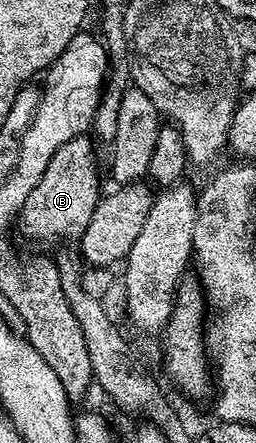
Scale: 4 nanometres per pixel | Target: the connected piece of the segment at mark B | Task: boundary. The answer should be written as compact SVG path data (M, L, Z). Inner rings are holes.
M89 138L67 140L50 159L41 182L30 192L18 217L18 226L24 229L26 237L56 244L61 240L78 240L86 232L86 224L90 224L90 216L94 216L94 208L102 197L96 146Z

